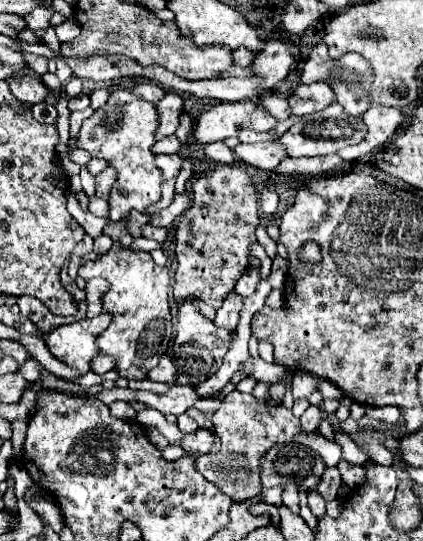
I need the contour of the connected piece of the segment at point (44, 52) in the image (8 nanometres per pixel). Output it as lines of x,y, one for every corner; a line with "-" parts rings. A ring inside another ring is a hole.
22,44
22,52
36,54
36,56
46,56
46,58
50,58
50,60
58,60
58,56
56,56
46,44
34,44
34,46
30,46
30,44

